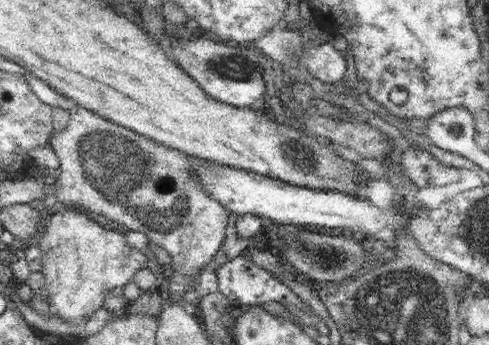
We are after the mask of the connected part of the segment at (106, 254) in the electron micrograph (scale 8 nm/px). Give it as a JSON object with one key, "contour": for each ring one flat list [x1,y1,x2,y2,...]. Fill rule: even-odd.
{"contour":[[64,208,56,214,46,214,40,240,42,250,42,276,46,302,52,312,64,322,86,322,96,310,104,308,106,296,114,288,122,288,132,282,136,270,146,264,146,256,126,246,124,234,104,230,86,218,78,208]]}

